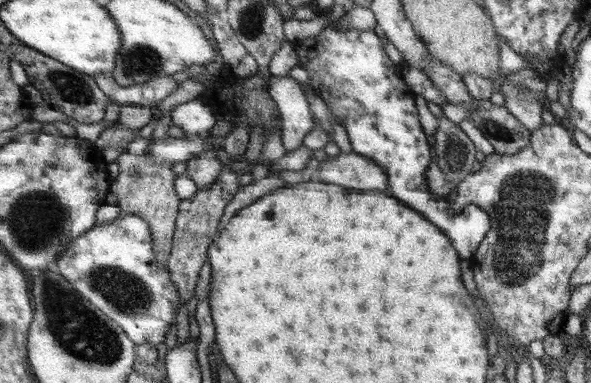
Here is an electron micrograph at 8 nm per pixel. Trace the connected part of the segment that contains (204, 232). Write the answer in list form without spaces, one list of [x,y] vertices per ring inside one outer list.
[[[234,169],[222,171],[210,189],[198,189],[190,199],[181,201],[176,219],[176,231],[173,235],[172,253],[168,263],[170,278],[173,279],[173,283],[178,287],[181,295],[179,307],[186,302],[186,299],[195,295],[200,269],[206,263],[206,249],[212,243],[212,237],[216,235],[216,225],[218,225],[220,217],[224,215],[224,209],[228,203],[232,202],[234,195],[237,195],[241,189],[238,179],[240,179],[240,175]]]

